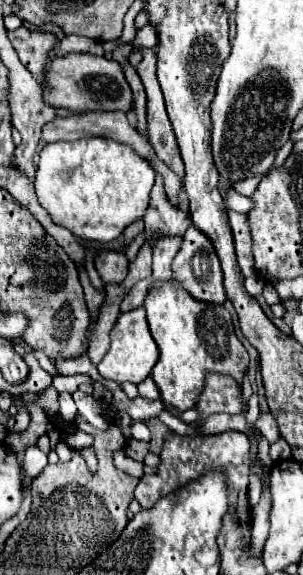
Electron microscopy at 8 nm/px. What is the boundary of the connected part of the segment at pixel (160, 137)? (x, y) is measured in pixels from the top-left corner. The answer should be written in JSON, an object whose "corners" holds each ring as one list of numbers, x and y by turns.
{"corners":[[156,47,140,49,140,53,142,53,142,61,136,67,136,71,144,83,146,97,148,97,150,145,152,145,156,157,160,157,160,161,166,161,166,165,170,165,170,169,174,169,174,173,178,173,178,177,184,179,184,161,180,157,180,149,178,149,170,119,166,115,162,89,160,89,160,83,156,77]]}

